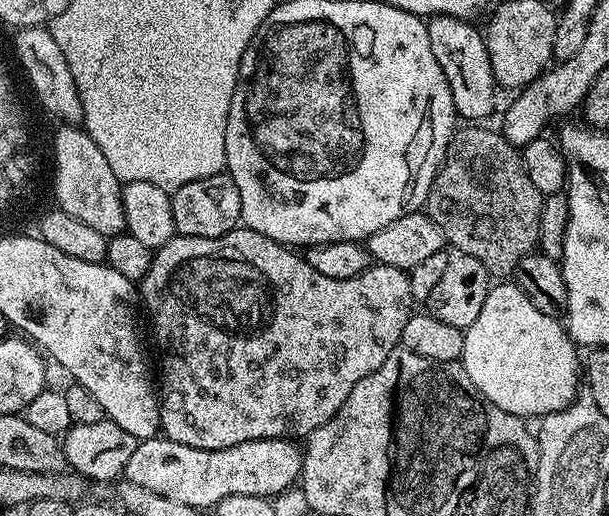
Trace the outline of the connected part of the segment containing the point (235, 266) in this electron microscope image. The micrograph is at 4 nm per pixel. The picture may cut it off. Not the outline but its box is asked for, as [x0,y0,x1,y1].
[139,228,415,450]

